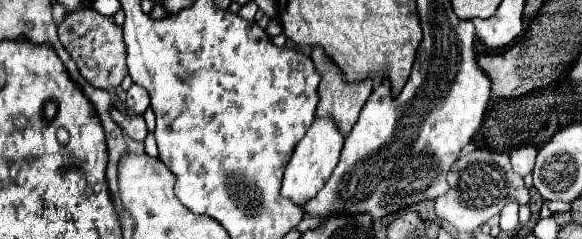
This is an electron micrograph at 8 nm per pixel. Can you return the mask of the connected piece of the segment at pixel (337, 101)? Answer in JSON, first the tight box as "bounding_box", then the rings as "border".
{"bounding_box":[312,48,372,136],"border":[[[312,48],[312,62],[316,66],[316,70],[320,72],[322,80],[320,80],[320,86],[318,86],[318,110],[316,110],[316,118],[330,118],[336,122],[338,130],[342,136],[350,134],[354,122],[358,120],[358,114],[360,110],[364,108],[368,96],[372,94],[372,80],[362,80],[362,82],[354,82],[354,84],[346,84],[342,78],[340,78],[340,70],[332,64],[332,60],[324,54],[322,48]]]}

